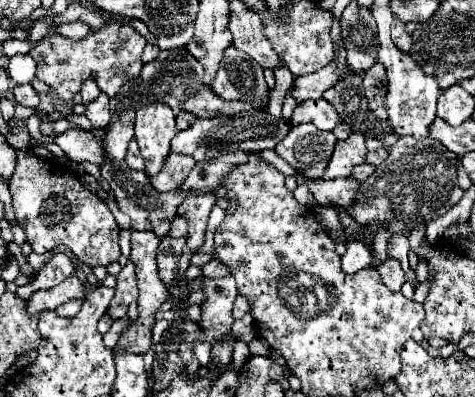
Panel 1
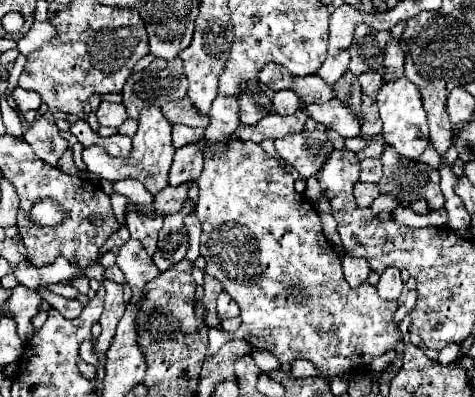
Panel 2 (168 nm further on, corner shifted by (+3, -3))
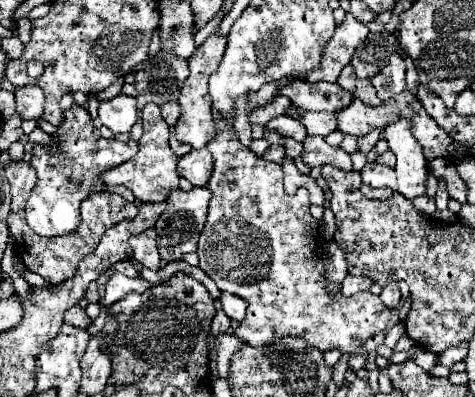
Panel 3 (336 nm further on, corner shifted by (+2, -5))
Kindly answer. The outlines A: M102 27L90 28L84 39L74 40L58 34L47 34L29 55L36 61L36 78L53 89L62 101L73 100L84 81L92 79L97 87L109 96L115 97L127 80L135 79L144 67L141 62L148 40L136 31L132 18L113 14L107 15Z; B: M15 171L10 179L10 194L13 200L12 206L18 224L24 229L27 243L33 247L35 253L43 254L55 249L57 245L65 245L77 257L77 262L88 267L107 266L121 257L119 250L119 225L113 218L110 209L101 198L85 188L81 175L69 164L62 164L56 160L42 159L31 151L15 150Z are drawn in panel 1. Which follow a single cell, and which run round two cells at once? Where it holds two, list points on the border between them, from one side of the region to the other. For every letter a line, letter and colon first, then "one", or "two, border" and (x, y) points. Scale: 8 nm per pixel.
A: one
B: one

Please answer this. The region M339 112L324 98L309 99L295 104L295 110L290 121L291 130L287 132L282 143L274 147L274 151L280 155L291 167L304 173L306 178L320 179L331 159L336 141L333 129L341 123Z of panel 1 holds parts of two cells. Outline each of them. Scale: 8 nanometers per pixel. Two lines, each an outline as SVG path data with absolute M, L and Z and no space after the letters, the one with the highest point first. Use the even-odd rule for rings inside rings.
M309 99L295 104L290 126L309 123L321 131L332 132L341 121L339 112L326 99Z
M305 123L291 127L291 130L283 138L282 143L274 147L274 151L280 155L280 158L289 163L291 167L295 167L299 172L304 173L306 178L320 179L331 159L336 141L338 140L333 132L321 131L317 127L312 126L312 124Z

